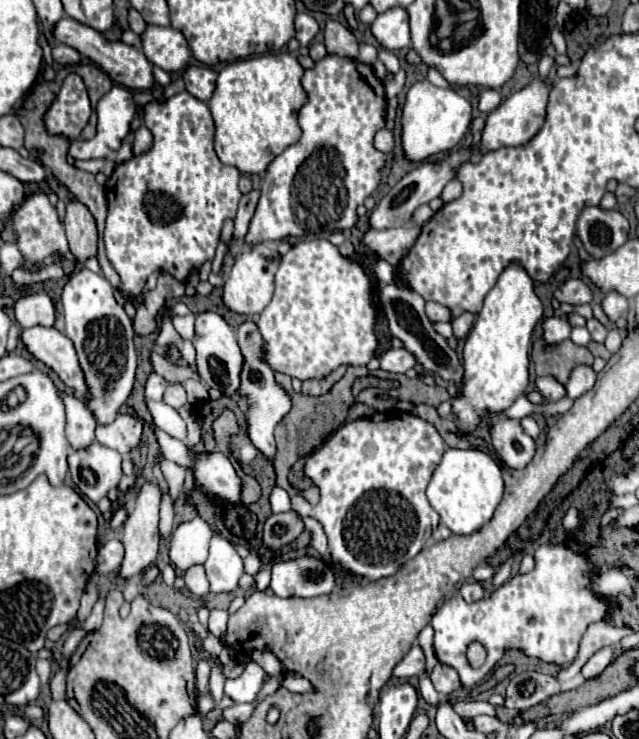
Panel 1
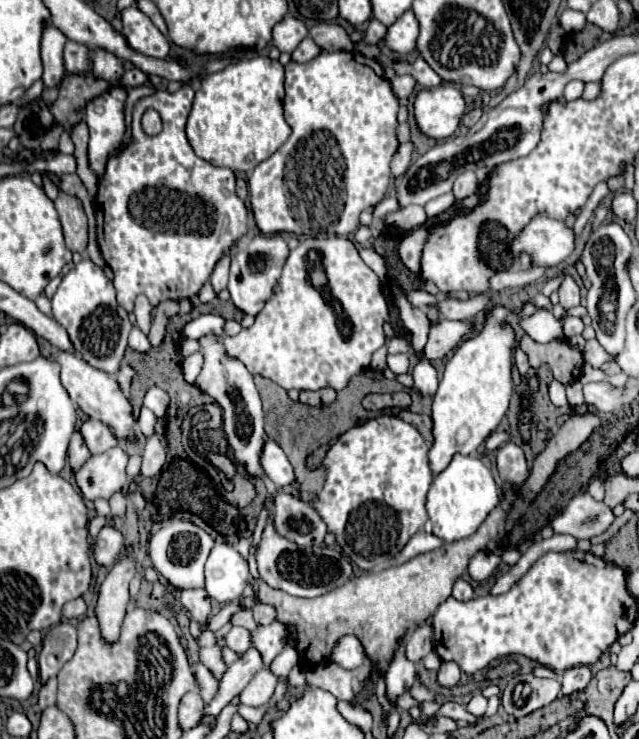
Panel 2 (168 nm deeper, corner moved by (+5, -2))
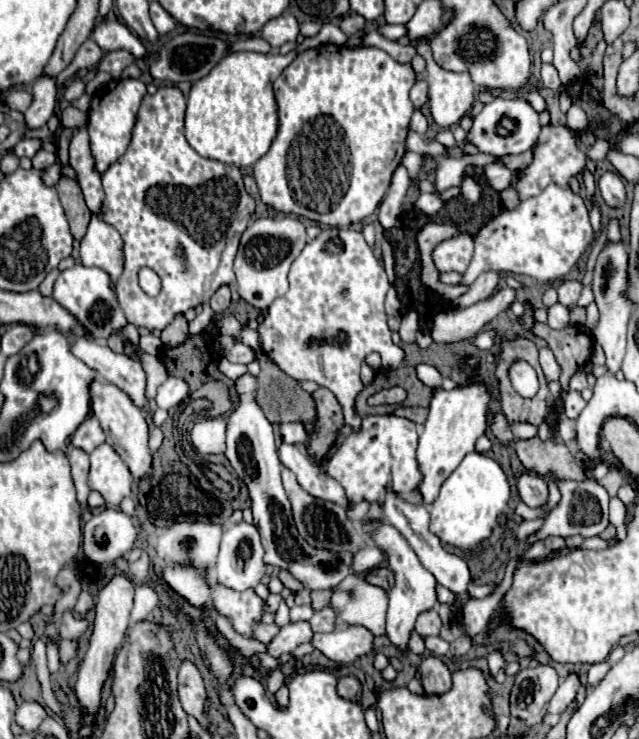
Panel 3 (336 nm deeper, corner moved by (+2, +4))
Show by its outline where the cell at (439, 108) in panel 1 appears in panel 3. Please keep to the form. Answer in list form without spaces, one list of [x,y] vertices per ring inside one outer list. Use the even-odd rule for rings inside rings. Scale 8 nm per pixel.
[[[437,63],[434,79],[427,81],[430,113],[442,129],[450,129],[472,109],[474,83],[468,73],[447,71]],[[436,77],[442,77],[442,81]]]

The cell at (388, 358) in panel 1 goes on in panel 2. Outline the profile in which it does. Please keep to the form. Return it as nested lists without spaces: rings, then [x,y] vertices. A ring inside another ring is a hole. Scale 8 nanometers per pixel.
[[[441,319],[439,323],[431,323],[429,341],[425,345],[425,357],[427,359],[443,359],[473,329],[475,329],[473,321],[449,321],[449,319]]]

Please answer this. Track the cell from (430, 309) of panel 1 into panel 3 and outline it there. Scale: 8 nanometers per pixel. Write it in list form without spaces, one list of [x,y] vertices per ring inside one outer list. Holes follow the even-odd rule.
[[[482,273],[470,287],[464,295],[460,295],[458,299],[452,301],[452,305],[456,309],[464,309],[464,307],[470,307],[478,301],[484,301],[488,299],[494,291],[496,291],[496,285],[498,285],[498,273]]]

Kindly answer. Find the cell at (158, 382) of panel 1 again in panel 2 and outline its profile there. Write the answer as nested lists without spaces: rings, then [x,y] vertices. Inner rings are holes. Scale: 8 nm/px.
[[[151,387],[145,395],[145,401],[143,401],[157,417],[163,417],[167,413],[167,405],[169,405],[169,395],[159,389],[159,387]]]

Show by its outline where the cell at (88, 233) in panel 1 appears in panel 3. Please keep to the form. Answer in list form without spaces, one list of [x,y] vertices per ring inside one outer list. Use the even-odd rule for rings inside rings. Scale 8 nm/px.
[[[62,177],[56,185],[56,191],[58,191],[58,197],[60,197],[60,203],[66,211],[66,217],[68,217],[68,223],[70,223],[70,231],[74,235],[74,239],[82,239],[86,235],[86,229],[88,229],[88,223],[90,223],[90,209],[86,207],[84,203],[84,197],[82,197],[82,191],[80,191],[80,185],[68,177]]]

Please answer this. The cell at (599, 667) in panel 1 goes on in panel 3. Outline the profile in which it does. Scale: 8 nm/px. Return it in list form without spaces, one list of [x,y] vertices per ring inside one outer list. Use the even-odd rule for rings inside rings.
[[[570,673],[566,679],[562,679],[558,691],[554,693],[552,701],[550,701],[550,709],[548,709],[548,715],[558,715],[562,713],[576,697],[578,689],[580,689],[580,677],[576,673]]]

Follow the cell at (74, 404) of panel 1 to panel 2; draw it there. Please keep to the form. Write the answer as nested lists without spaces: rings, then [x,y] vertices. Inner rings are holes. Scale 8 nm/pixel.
[[[75,431],[73,437],[71,437],[71,441],[69,441],[69,451],[67,451],[67,459],[69,459],[69,465],[71,465],[73,473],[77,473],[77,469],[79,469],[89,457],[91,457],[91,453],[89,453],[89,449],[87,449],[85,443],[83,443],[81,433]]]

